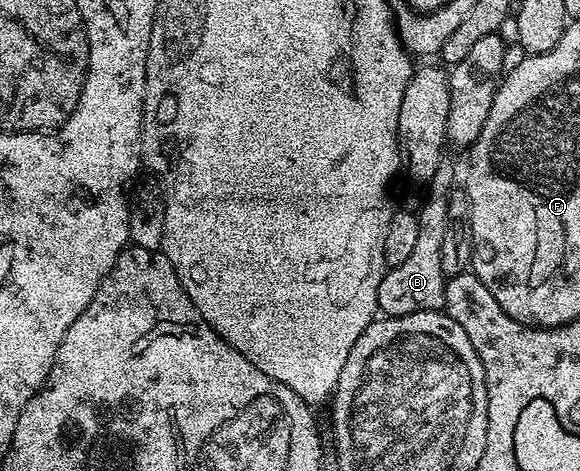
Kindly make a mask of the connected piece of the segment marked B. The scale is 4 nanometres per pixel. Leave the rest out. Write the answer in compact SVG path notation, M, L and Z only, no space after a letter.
M444 162L436 170L436 174L430 179L426 201L422 209L417 209L418 229L416 230L416 243L412 245L412 255L400 262L400 266L389 269L380 282L378 291L378 306L386 316L407 316L413 312L424 312L427 310L438 310L446 302L446 281L448 277L440 270L440 242L444 242L444 226L448 226L448 202L450 194L455 187L454 168L450 162Z

